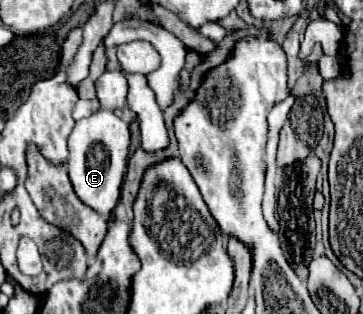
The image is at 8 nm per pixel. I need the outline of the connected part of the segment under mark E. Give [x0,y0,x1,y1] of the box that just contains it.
[67,111,129,217]

